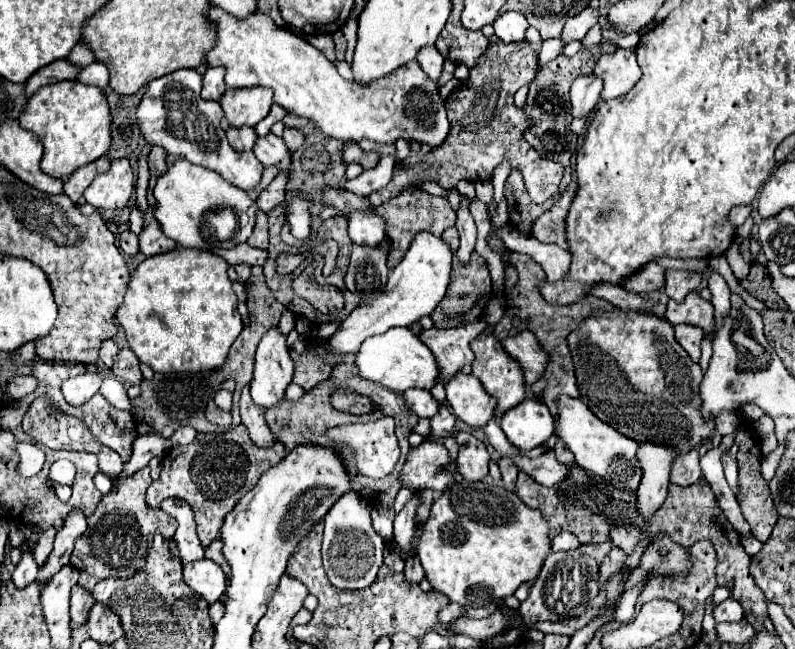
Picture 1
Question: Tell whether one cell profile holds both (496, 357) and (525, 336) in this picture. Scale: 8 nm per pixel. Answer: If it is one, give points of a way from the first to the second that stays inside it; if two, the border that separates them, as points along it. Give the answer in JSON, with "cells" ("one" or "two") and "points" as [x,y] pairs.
{"cells":"two","points":[[500,341],[506,354],[520,365],[525,385],[529,389]]}

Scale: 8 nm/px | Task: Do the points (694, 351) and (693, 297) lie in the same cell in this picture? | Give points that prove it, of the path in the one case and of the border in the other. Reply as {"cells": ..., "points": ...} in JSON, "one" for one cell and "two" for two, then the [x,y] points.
{"cells":"two","points":[[675,327],[680,324],[689,324],[695,327],[700,327],[704,331],[705,335]]}

